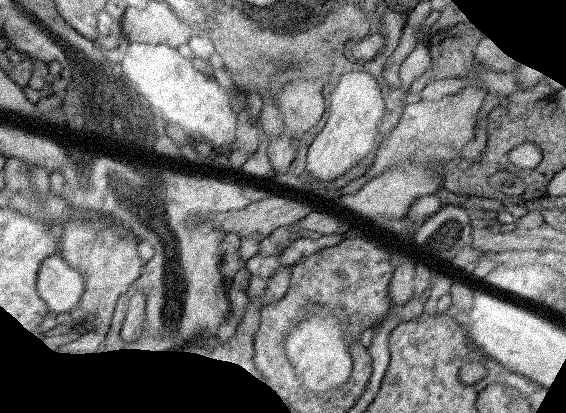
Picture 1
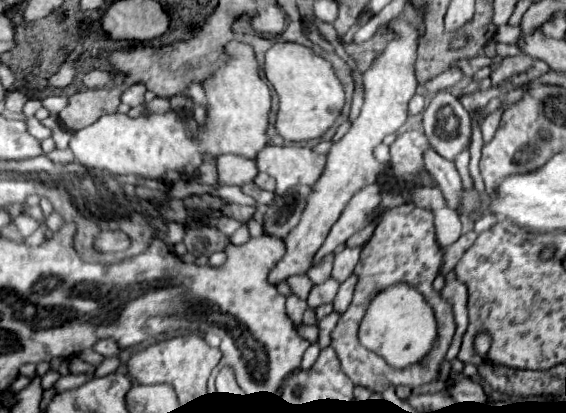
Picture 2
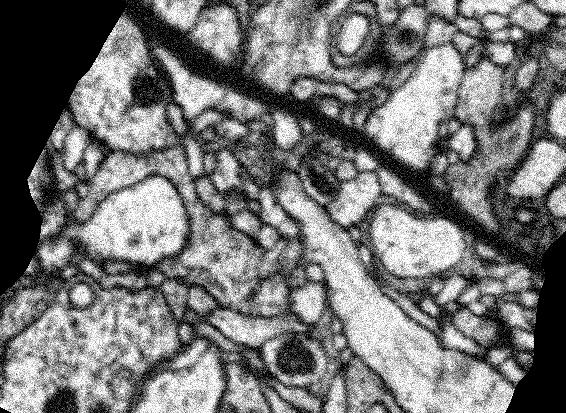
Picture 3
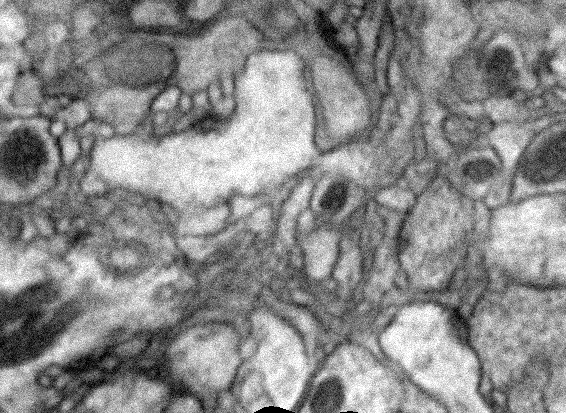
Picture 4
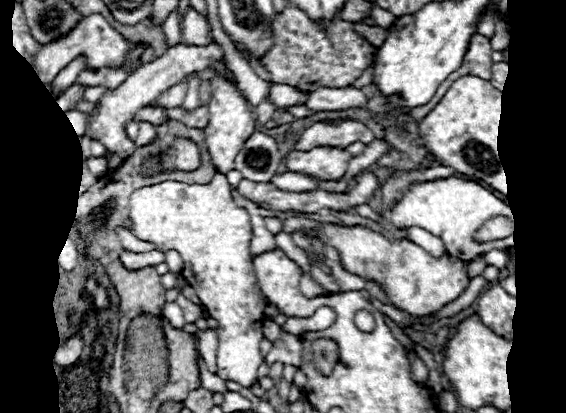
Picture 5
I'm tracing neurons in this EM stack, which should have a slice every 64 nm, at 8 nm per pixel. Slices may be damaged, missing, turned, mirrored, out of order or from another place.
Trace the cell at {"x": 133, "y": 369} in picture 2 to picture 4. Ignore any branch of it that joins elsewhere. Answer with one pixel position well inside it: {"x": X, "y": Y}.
{"x": 205, "y": 357}

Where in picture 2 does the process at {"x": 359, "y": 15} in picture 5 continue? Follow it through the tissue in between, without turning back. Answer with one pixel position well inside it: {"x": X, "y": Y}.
{"x": 446, "y": 174}

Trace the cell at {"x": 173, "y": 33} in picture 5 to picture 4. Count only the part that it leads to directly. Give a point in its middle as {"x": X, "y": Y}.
{"x": 467, "y": 109}

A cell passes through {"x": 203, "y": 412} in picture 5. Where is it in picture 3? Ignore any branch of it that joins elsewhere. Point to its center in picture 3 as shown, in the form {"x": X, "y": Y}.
{"x": 502, "y": 53}

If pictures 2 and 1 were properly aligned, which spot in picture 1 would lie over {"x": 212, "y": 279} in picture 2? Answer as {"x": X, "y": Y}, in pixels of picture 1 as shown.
{"x": 179, "y": 192}

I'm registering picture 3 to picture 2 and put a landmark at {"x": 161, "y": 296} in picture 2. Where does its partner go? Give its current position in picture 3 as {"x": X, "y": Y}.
{"x": 278, "y": 57}

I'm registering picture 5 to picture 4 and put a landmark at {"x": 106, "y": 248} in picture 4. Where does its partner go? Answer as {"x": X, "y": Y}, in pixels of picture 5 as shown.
{"x": 315, "y": 371}

